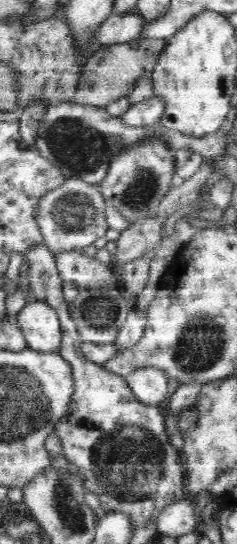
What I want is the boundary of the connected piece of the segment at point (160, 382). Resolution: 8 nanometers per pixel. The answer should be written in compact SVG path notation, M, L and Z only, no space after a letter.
M156 369L137 370L126 378L126 385L138 403L165 408L168 402L168 378Z

